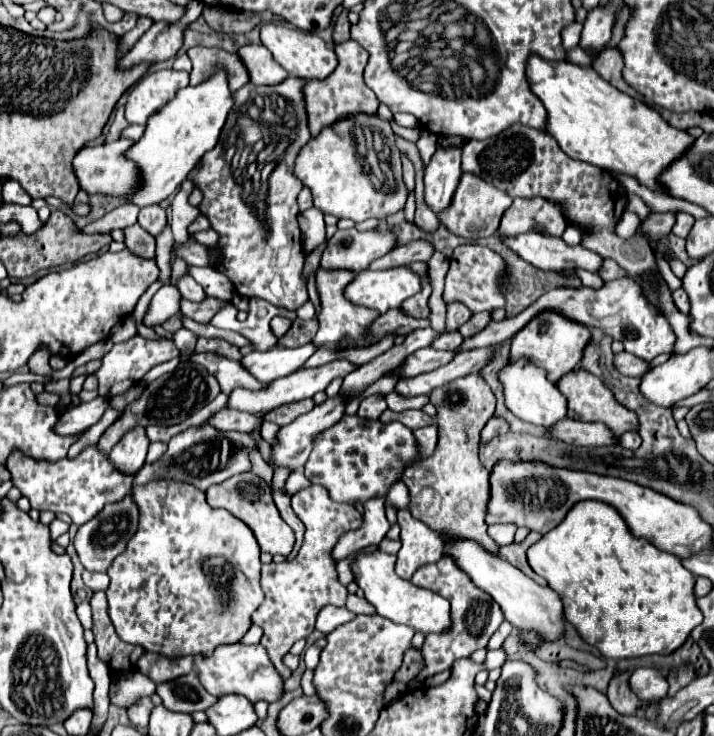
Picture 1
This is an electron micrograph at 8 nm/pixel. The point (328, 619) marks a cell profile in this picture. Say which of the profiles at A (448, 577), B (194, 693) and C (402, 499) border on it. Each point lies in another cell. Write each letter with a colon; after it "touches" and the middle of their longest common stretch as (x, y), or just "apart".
A: apart
B: apart
C: apart

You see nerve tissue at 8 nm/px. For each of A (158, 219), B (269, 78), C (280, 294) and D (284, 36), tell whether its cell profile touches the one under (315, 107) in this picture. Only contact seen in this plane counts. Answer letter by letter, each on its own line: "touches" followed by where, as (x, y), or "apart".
A: apart
B: apart
C: touches (306, 109)
D: touches (331, 71)

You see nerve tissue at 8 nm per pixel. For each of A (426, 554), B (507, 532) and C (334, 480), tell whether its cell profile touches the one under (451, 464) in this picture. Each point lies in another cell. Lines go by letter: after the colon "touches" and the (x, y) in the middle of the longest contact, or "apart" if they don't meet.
A: touches (426, 524)
B: touches (491, 537)
C: touches (410, 466)

